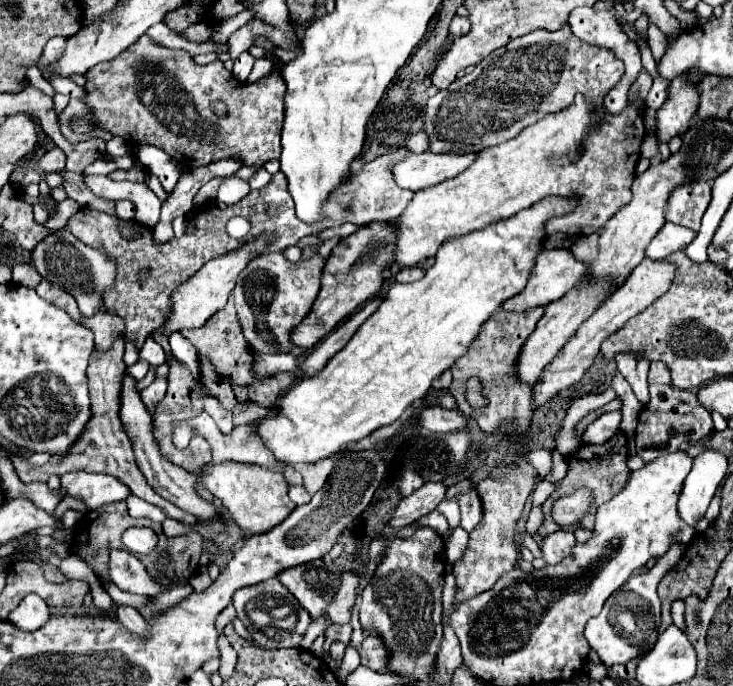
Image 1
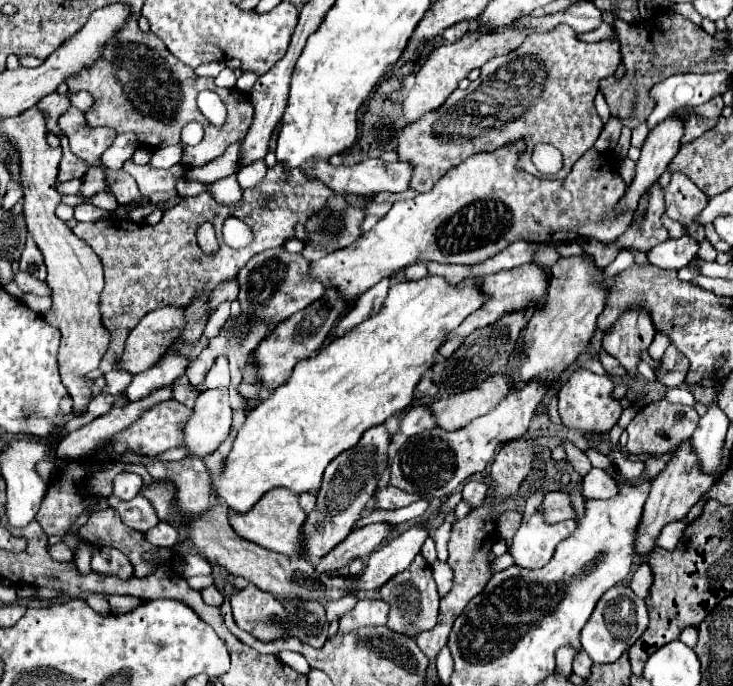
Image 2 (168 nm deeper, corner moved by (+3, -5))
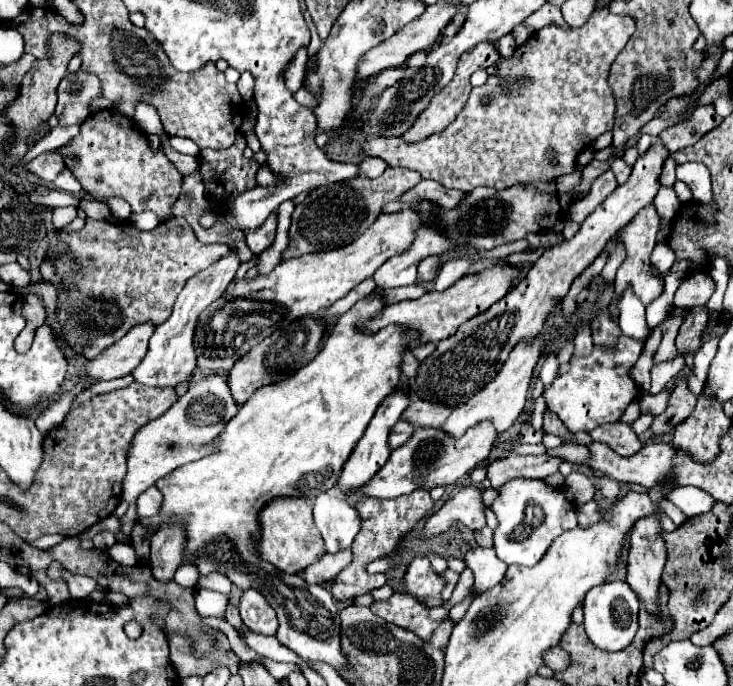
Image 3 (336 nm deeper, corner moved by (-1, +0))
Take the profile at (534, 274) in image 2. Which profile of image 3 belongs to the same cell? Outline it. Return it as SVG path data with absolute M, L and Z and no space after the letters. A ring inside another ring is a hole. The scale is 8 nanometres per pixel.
M496 262L480 274L460 278L456 284L452 284L444 292L426 292L422 298L416 298L416 300L402 300L396 304L388 304L382 312L378 312L370 322L362 324L360 328L364 332L378 332L380 328L388 324L398 324L398 326L416 330L420 334L416 340L418 344L426 344L426 342L436 344L452 336L464 322L468 322L476 314L486 312L486 308L490 308L496 300L504 298L510 292L516 276L518 276L518 270L514 266L504 266Z

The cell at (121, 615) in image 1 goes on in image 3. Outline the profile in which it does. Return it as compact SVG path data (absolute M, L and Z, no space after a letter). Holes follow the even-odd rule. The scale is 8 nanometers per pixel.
M68 574L66 576L66 584L68 584L68 590L70 590L72 598L86 598L98 586L98 582L94 578L76 576L76 574Z

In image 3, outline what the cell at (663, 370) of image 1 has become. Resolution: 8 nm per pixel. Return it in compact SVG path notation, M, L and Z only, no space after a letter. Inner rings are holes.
M692 308L686 322L680 326L680 332L676 338L676 346L678 346L680 354L686 354L686 352L694 354L700 348L700 338L706 328L706 322L708 322L708 310Z

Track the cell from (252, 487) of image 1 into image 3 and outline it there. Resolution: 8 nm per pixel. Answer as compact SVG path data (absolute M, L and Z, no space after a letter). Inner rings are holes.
M296 498L272 500L260 512L260 524L262 524L260 556L286 574L300 574L304 568L308 568L326 554L320 530L316 528L312 518L312 506L306 500Z

